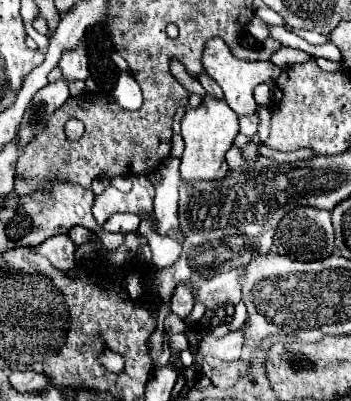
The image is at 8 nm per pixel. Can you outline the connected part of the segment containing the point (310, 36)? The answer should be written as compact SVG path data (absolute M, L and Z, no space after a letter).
M285 24L285 28L289 31L292 30L293 33L305 39L307 42L313 45L322 45L324 43L330 42L330 39L328 36L323 36L314 31L305 31L305 30L291 28L291 26L289 26L288 24Z

